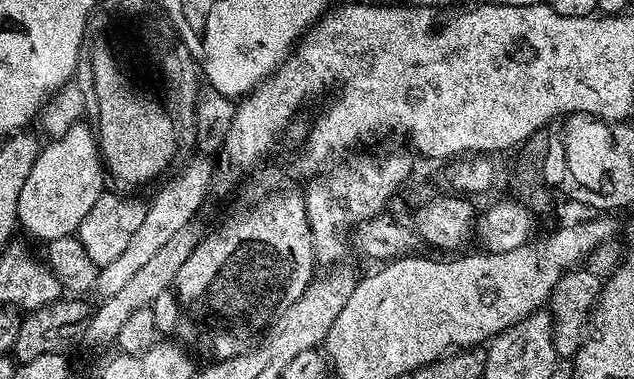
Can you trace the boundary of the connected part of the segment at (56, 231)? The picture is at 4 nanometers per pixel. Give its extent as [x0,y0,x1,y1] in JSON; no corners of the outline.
[17,123,107,243]

